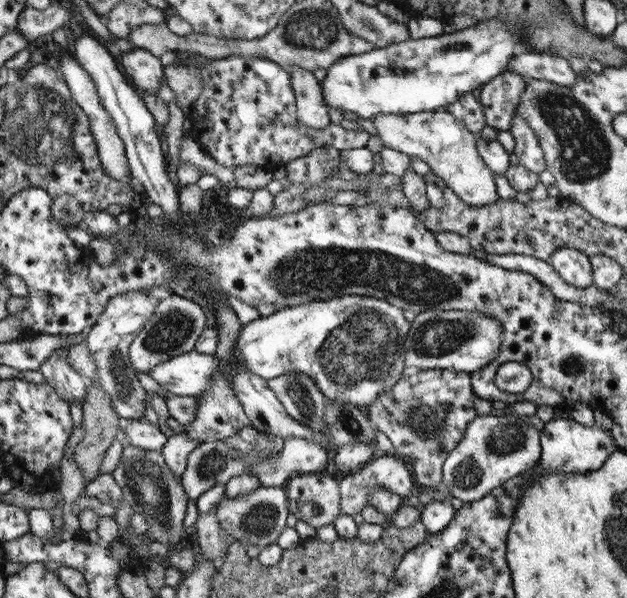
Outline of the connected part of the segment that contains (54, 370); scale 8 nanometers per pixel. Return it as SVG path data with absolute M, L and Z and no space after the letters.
M67 343L62 347L56 348L52 355L43 362L40 371L47 379L47 383L70 404L73 400L77 400L82 404L82 400L86 395L88 380L82 377L68 361L67 353L73 345L73 343Z

